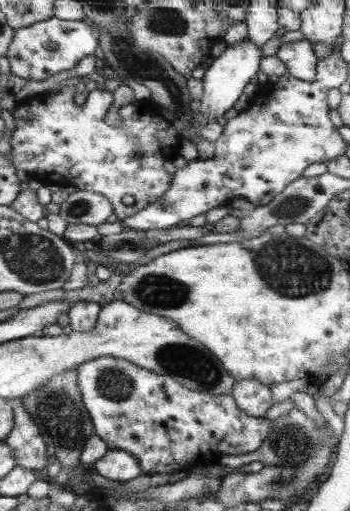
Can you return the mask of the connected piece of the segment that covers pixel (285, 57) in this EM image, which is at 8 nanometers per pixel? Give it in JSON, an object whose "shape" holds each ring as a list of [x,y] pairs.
{"shape":[[[310,40],[286,42],[280,45],[277,56],[286,64],[287,71],[298,79],[316,81],[319,57]]]}

